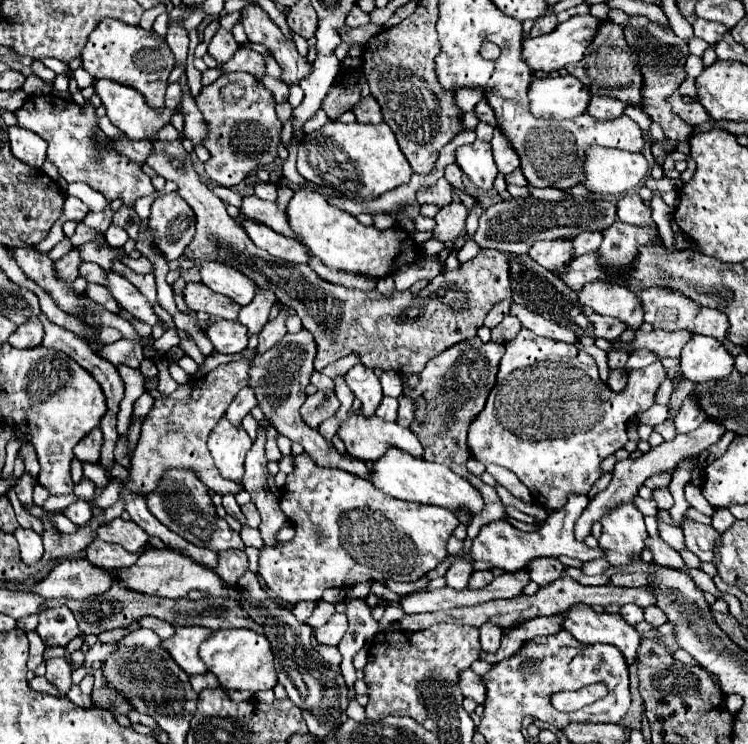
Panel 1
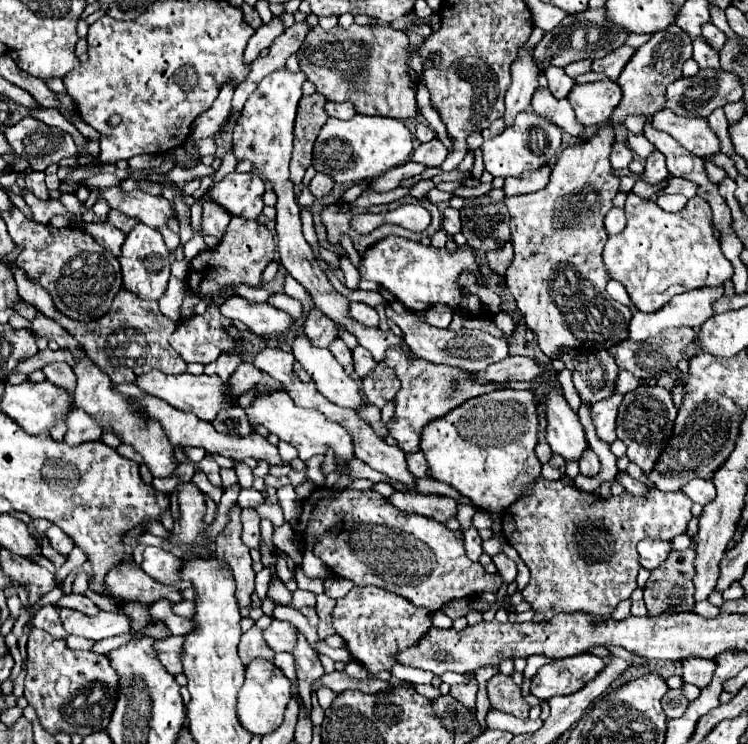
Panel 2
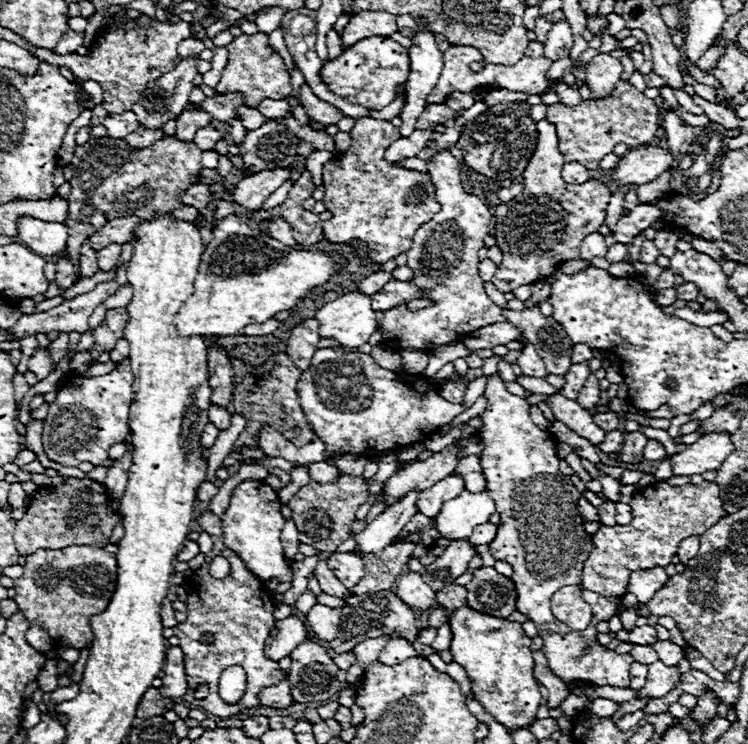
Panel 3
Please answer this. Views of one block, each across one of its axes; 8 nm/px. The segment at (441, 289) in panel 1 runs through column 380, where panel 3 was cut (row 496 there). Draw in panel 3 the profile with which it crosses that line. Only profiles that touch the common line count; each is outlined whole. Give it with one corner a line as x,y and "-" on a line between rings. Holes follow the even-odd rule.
342,474
338,480
328,484
312,480
310,484
302,486
288,502
298,532
308,536
300,540
304,544
310,544
318,552
334,552
344,540
350,538
350,526
356,520
356,510
368,500
368,496
370,496
368,482
362,476
352,476
352,474

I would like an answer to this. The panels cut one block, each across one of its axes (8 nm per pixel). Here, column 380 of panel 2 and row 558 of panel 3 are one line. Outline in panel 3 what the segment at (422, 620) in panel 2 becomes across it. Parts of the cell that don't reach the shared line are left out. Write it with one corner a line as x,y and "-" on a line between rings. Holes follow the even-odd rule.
654,482
646,488
638,488
630,498
632,522
626,526
600,526
592,536
594,548
584,562
582,588
602,596
622,598
626,594
630,572
668,566
684,538
704,534
726,516
718,492
720,488
714,482
702,482
700,486
670,486
668,482

